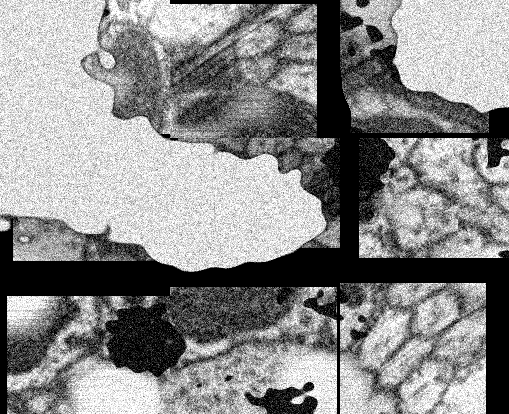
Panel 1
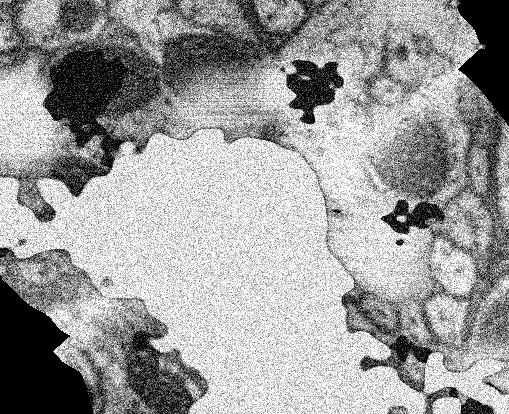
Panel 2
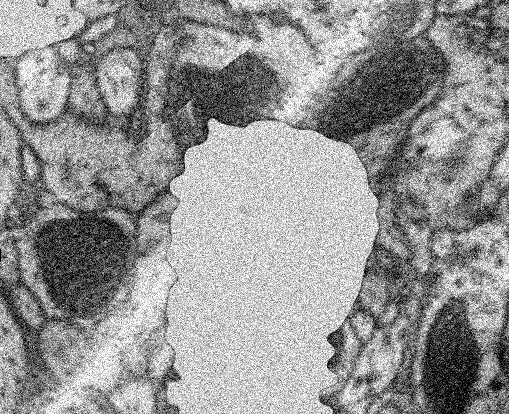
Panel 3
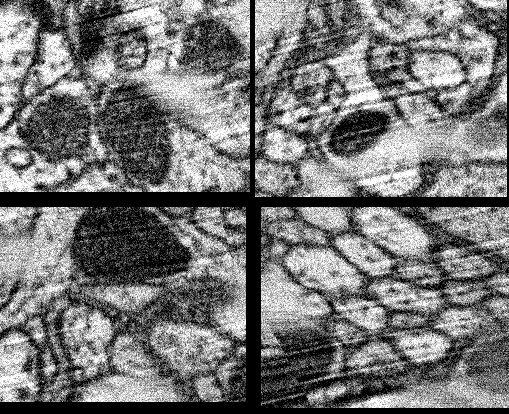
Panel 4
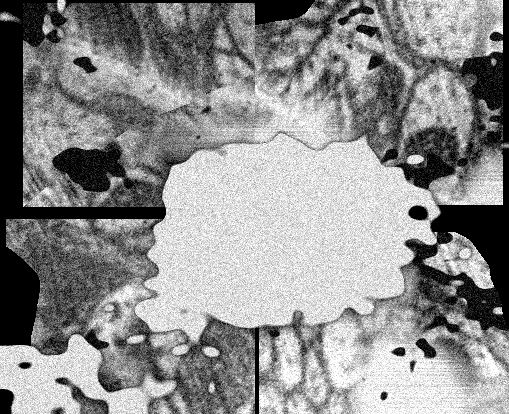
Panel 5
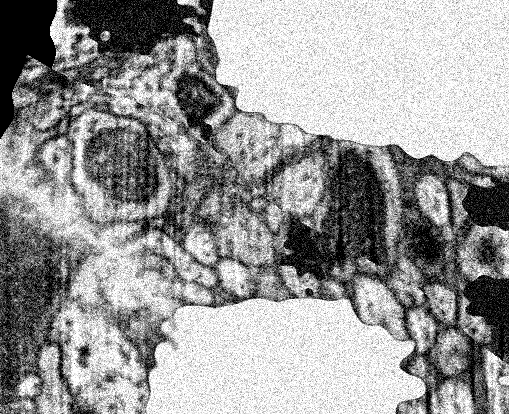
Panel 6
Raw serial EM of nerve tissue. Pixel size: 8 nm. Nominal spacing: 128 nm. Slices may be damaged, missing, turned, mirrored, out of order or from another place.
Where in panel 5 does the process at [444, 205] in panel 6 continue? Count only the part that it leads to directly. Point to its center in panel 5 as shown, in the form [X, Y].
[170, 10]

